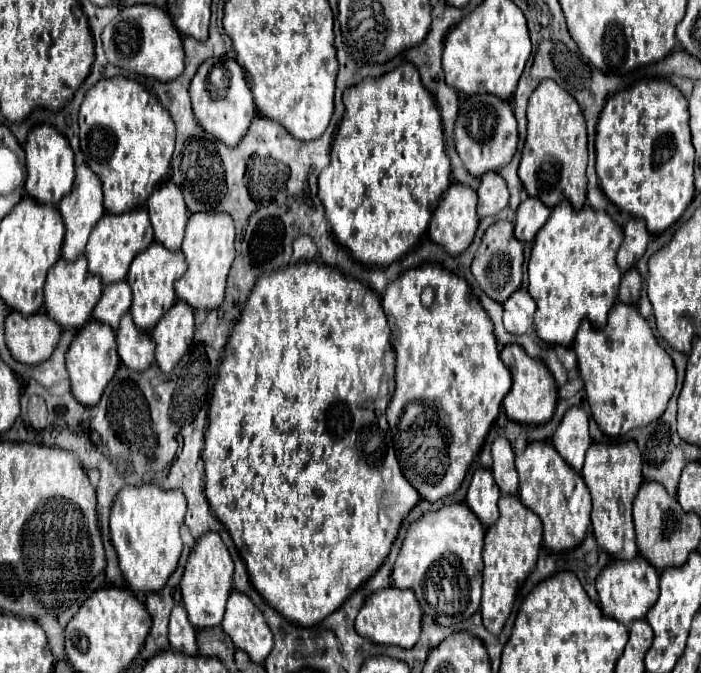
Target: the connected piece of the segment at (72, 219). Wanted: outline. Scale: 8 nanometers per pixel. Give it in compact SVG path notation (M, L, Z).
M86 165L76 167L76 179L74 179L72 191L60 201L58 211L60 211L64 225L66 225L66 235L64 235L64 243L62 243L62 257L68 261L74 261L74 259L78 259L78 255L84 253L84 247L88 243L88 237L90 237L94 225L104 215L102 183L100 183L98 175L94 175L94 171L90 171L90 167L86 167Z

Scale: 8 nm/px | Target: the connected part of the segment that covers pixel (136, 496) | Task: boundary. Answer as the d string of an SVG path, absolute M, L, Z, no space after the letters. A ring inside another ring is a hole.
M128 485L118 493L110 513L110 537L118 553L120 571L134 593L156 593L168 583L184 547L180 537L184 515L186 497L182 491L162 491L156 485Z

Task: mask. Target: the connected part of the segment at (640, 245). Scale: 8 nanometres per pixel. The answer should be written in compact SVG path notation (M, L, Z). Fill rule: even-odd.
M630 219L628 225L624 227L624 241L616 255L616 263L622 273L626 273L638 263L638 259L646 251L648 239L650 239L650 233L646 231L646 225L642 223L642 219Z

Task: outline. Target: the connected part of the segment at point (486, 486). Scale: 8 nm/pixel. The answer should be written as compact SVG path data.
M476 469L468 487L466 505L476 513L484 527L494 525L498 521L498 497L500 489L488 469Z

